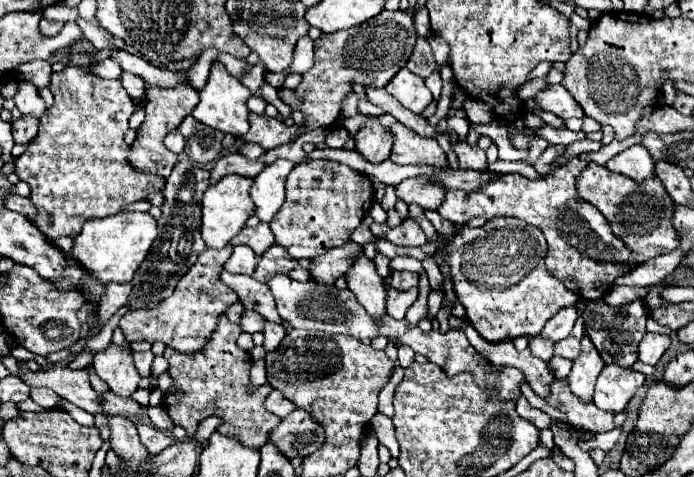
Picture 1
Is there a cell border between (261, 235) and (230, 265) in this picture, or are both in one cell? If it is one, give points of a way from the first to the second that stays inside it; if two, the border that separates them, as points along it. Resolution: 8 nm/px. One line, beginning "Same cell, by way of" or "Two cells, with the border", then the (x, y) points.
Two cells, with the border (234, 246), (249, 246), (251, 247), (251, 249), (253, 249), (255, 255), (258, 256)

